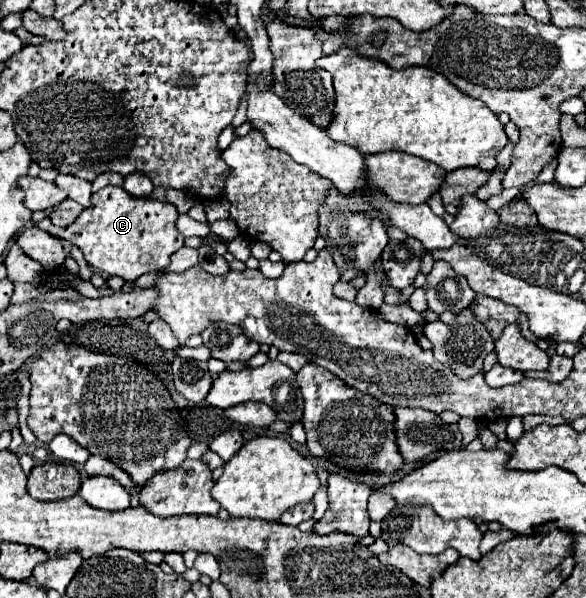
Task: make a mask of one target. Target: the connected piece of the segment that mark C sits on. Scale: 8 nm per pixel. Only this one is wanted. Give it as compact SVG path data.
M106 186L92 194L92 206L86 208L72 226L57 227L49 217L36 225L78 246L92 268L134 282L142 274L164 270L170 264L170 256L184 246L184 236L176 230L176 218L178 212L172 204L156 202L152 198L132 198L124 188Z

